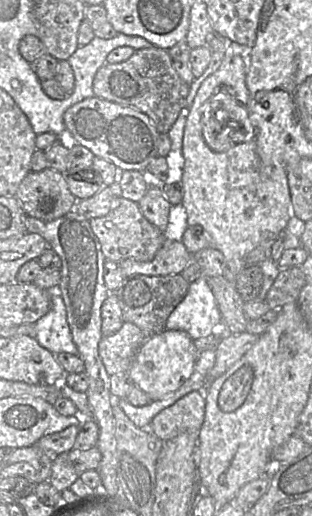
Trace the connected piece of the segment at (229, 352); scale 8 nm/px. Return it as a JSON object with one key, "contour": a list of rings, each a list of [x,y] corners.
{"contour":[[[247,332],[223,334],[216,343],[216,361],[209,373],[209,381],[220,377],[235,365],[259,341],[260,336]]]}

